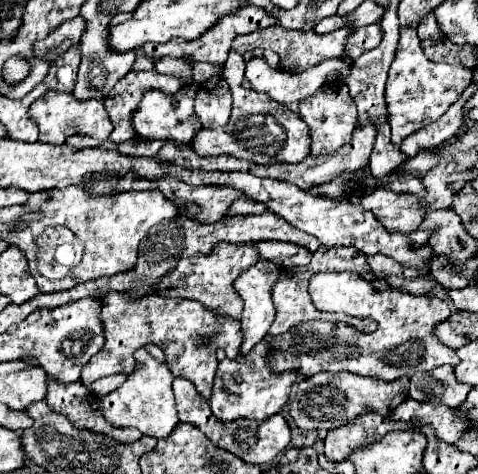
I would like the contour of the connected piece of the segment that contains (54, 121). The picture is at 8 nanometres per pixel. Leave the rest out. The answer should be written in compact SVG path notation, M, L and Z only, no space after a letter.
M48 91L44 99L36 100L28 109L28 115L34 119L40 127L40 143L54 143L62 145L70 135L84 133L96 139L108 139L112 133L112 123L108 119L108 113L104 111L104 103L90 99L90 101L78 101L72 97L72 93L60 93L60 91Z

